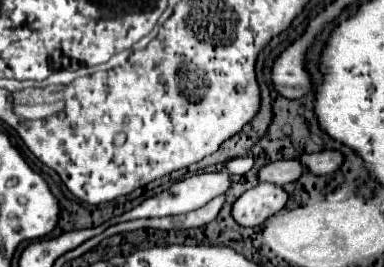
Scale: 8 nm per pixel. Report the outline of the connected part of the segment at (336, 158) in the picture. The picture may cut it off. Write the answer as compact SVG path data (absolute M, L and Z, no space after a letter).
M323 150L323 152L317 152L317 154L301 154L297 158L303 166L307 166L307 170L315 176L321 176L321 174L331 174L335 172L341 162L343 162L343 156L341 152L331 152L331 150Z

